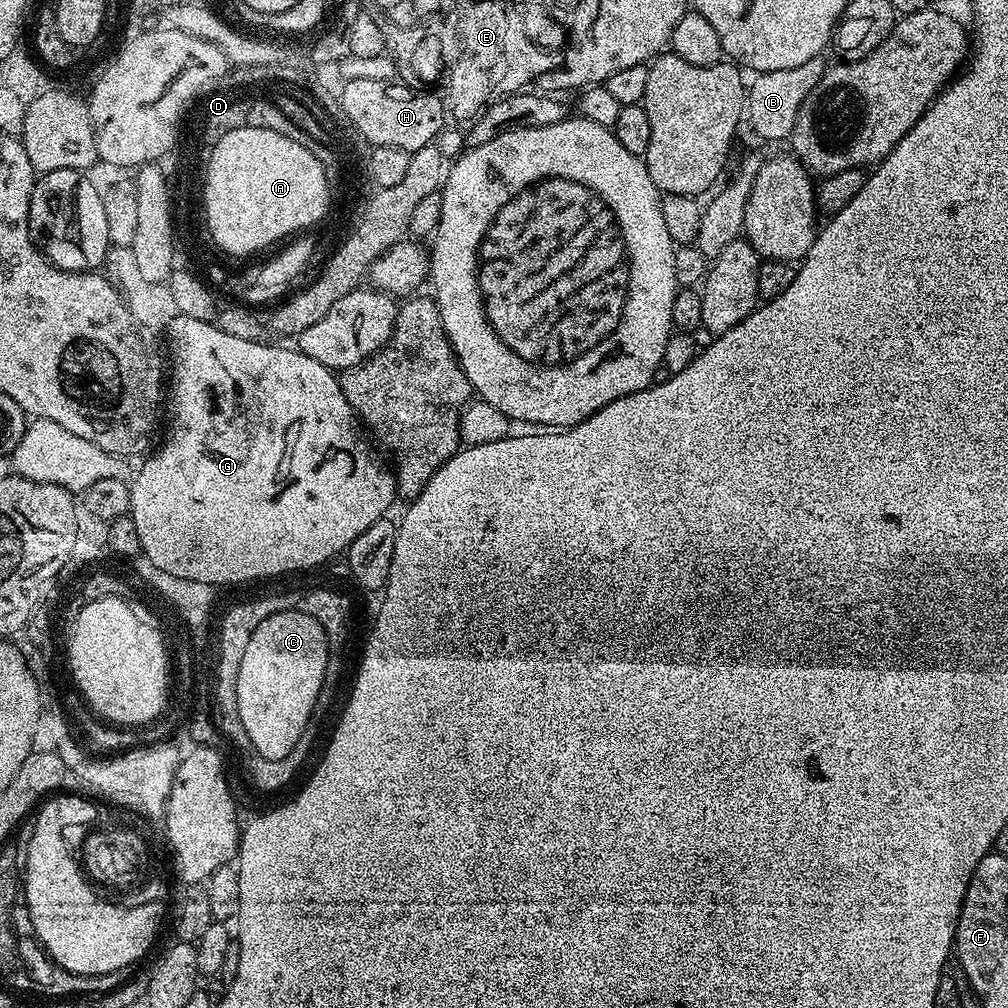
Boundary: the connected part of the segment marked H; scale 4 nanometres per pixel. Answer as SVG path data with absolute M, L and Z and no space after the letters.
M354 78L342 89L341 106L361 141L372 146L394 146L410 154L433 143L446 121L444 104L439 96L425 90L416 91L401 82Z

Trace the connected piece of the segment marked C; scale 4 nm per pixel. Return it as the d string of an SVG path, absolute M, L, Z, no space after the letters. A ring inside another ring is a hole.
M303 610L270 614L246 645L242 666L238 666L238 718L263 757L286 757L302 737L323 688L328 662L328 639L322 625Z

